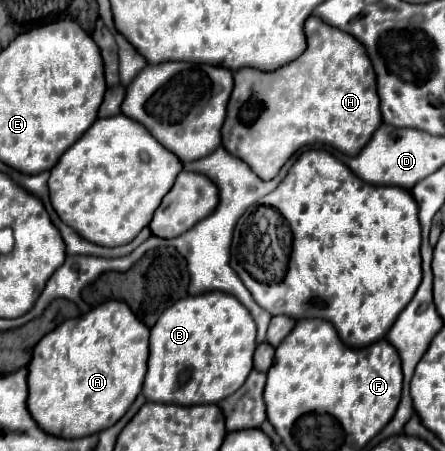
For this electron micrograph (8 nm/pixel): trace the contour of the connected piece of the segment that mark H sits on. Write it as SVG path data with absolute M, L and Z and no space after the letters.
M309 17L303 25L307 49L291 63L283 65L277 71L265 73L257 69L239 69L235 71L235 87L227 103L227 115L223 123L223 147L233 157L249 165L249 169L263 181L273 179L287 159L301 147L323 143L345 155L357 155L381 125L379 95L375 85L375 73L365 47L355 41L349 33L341 33L335 27L325 25L317 17Z

